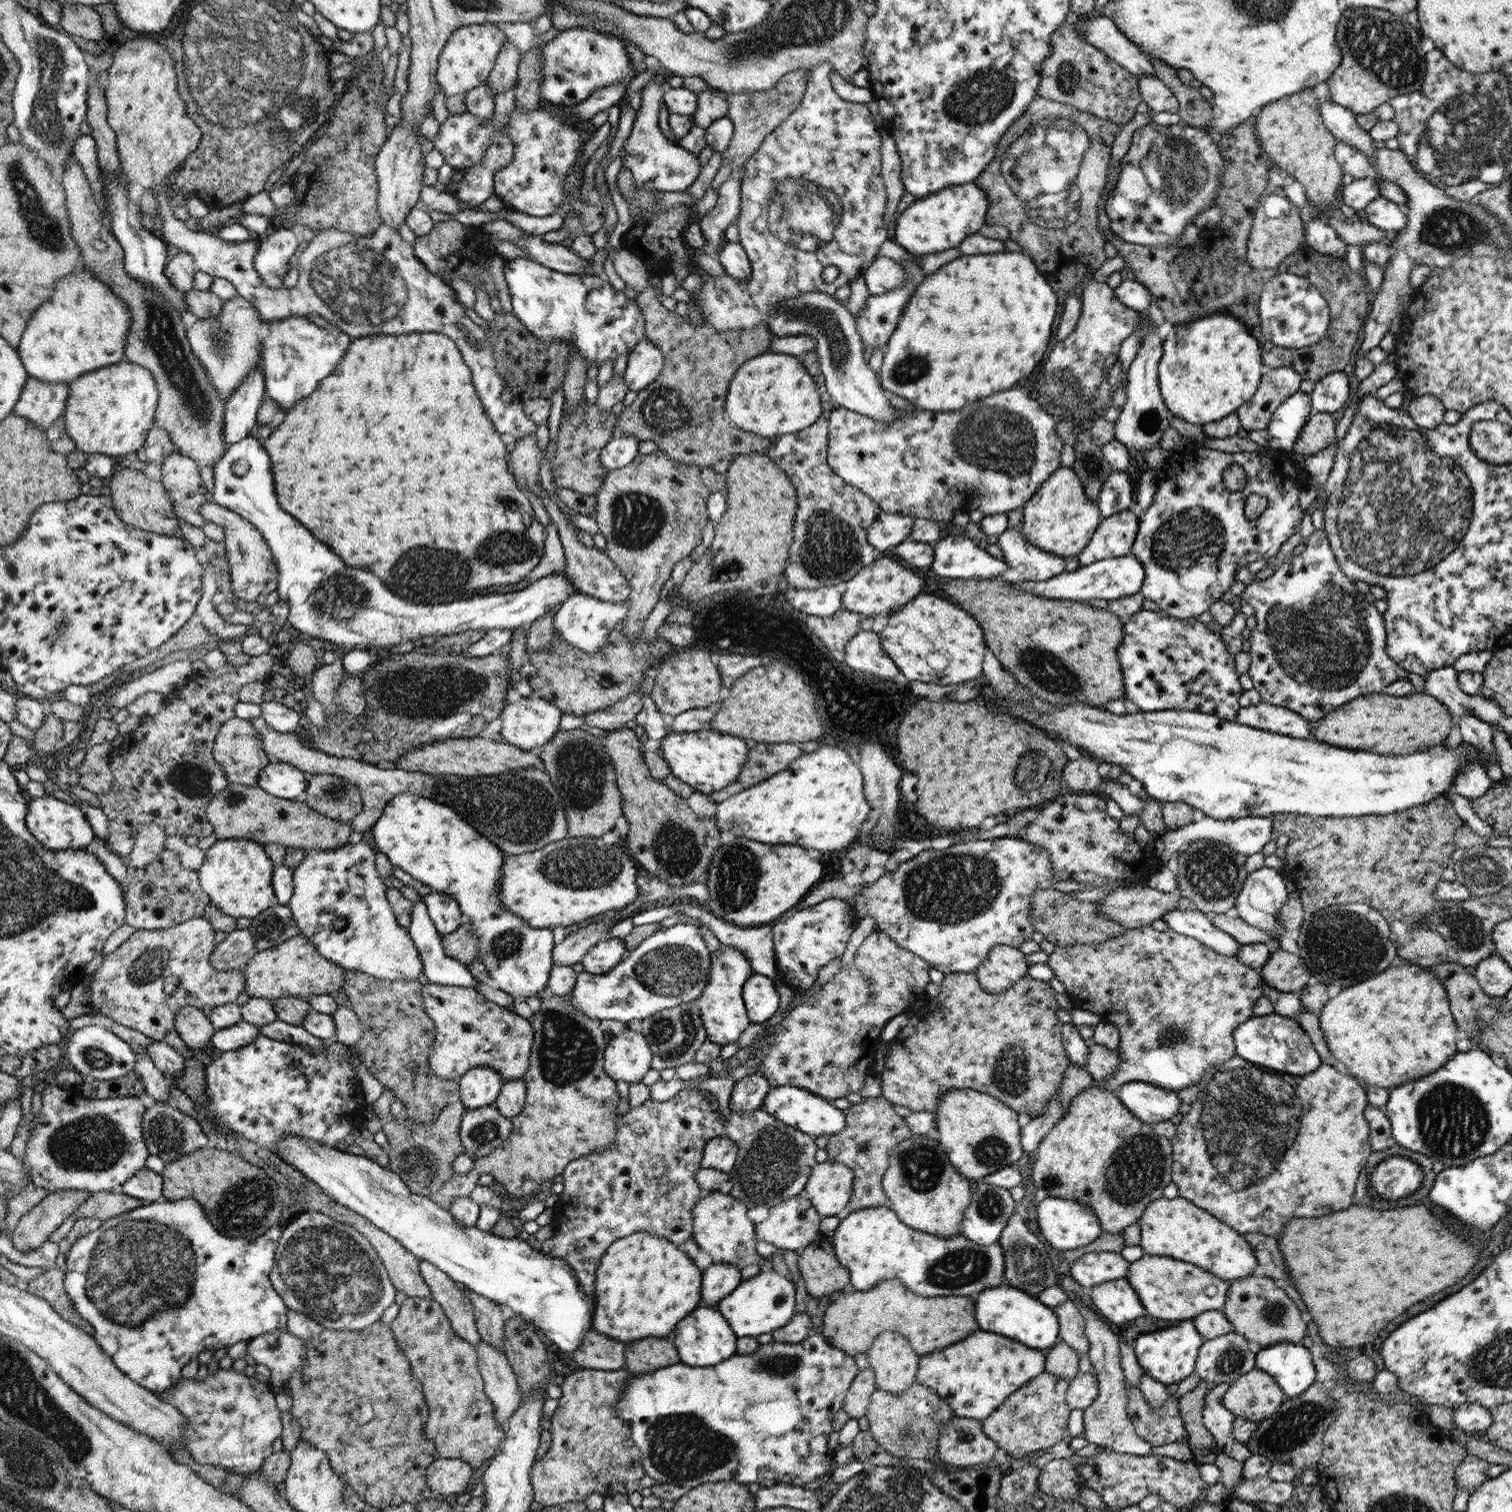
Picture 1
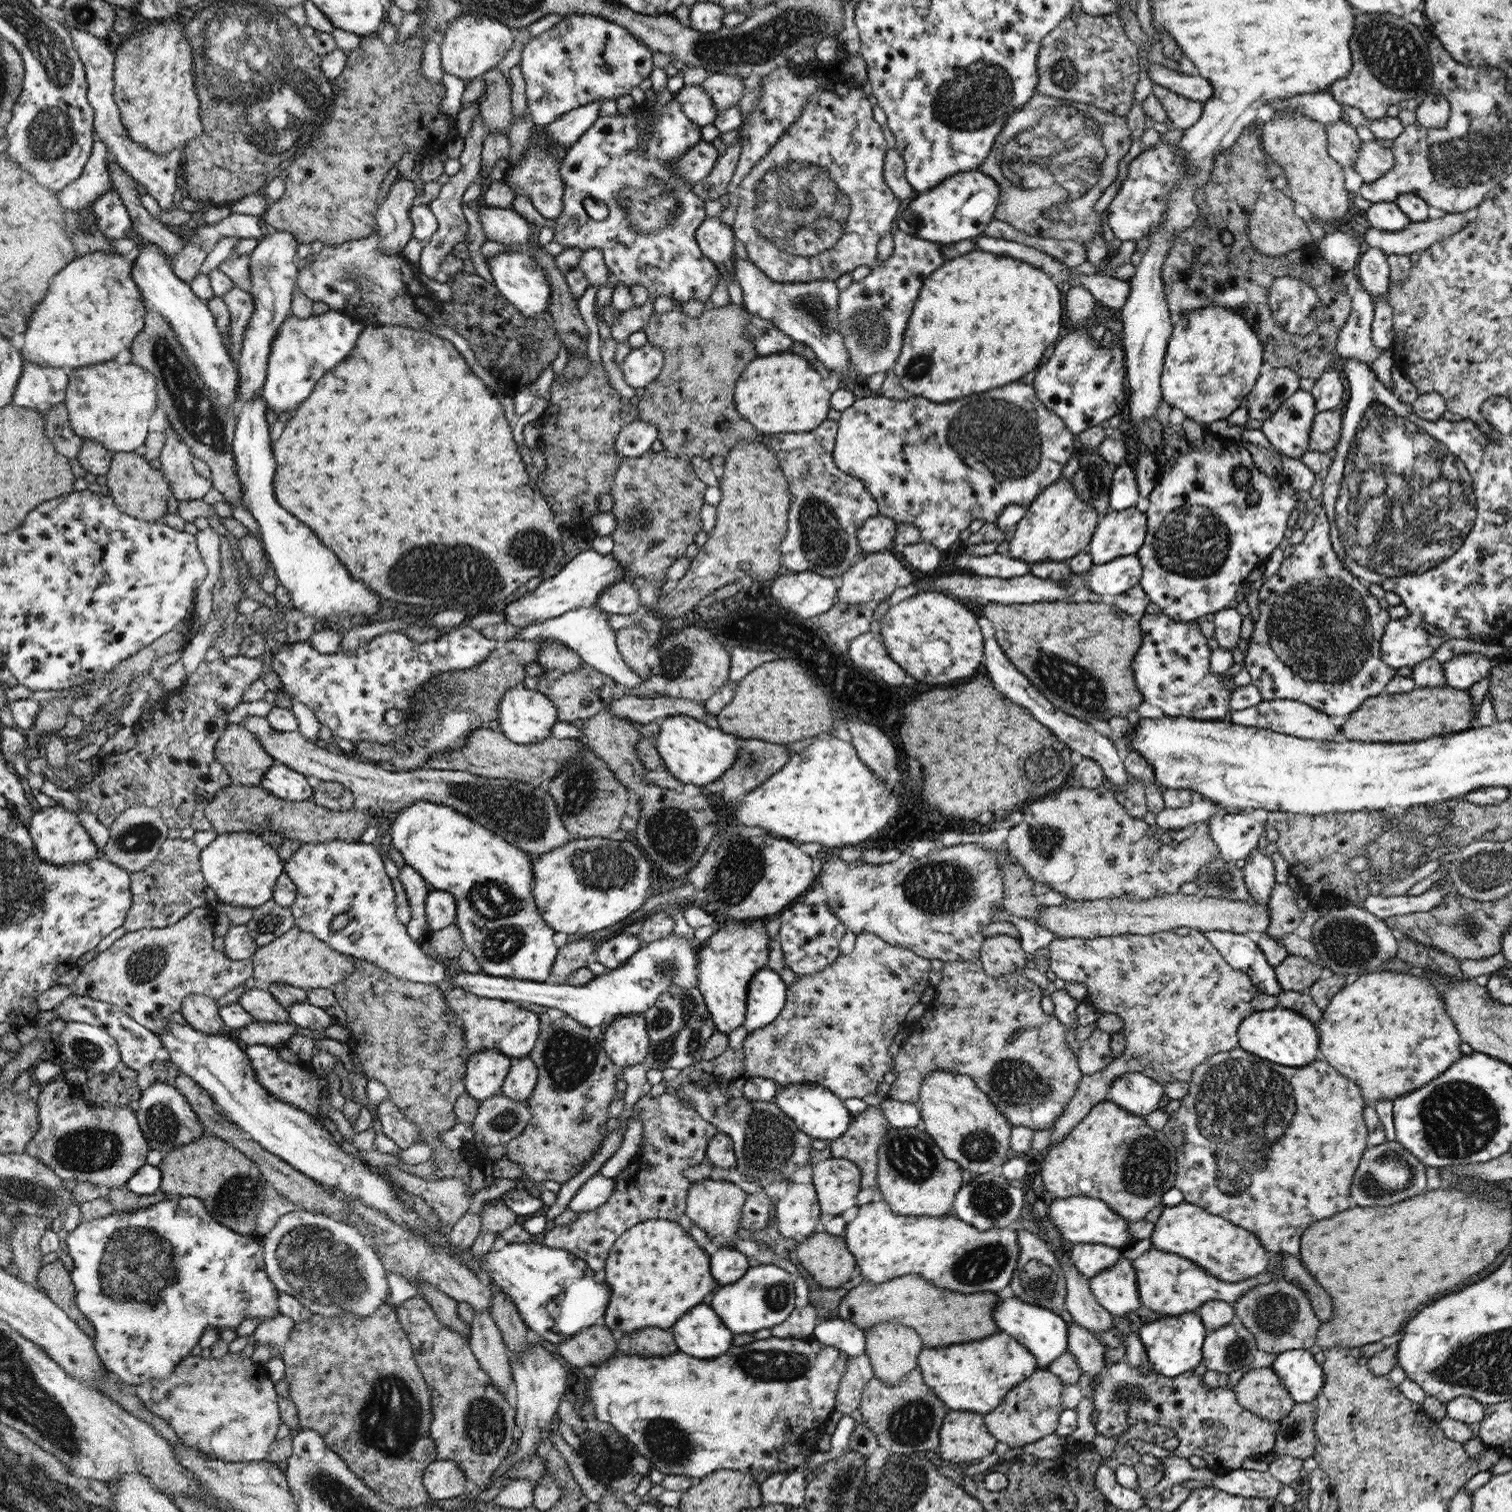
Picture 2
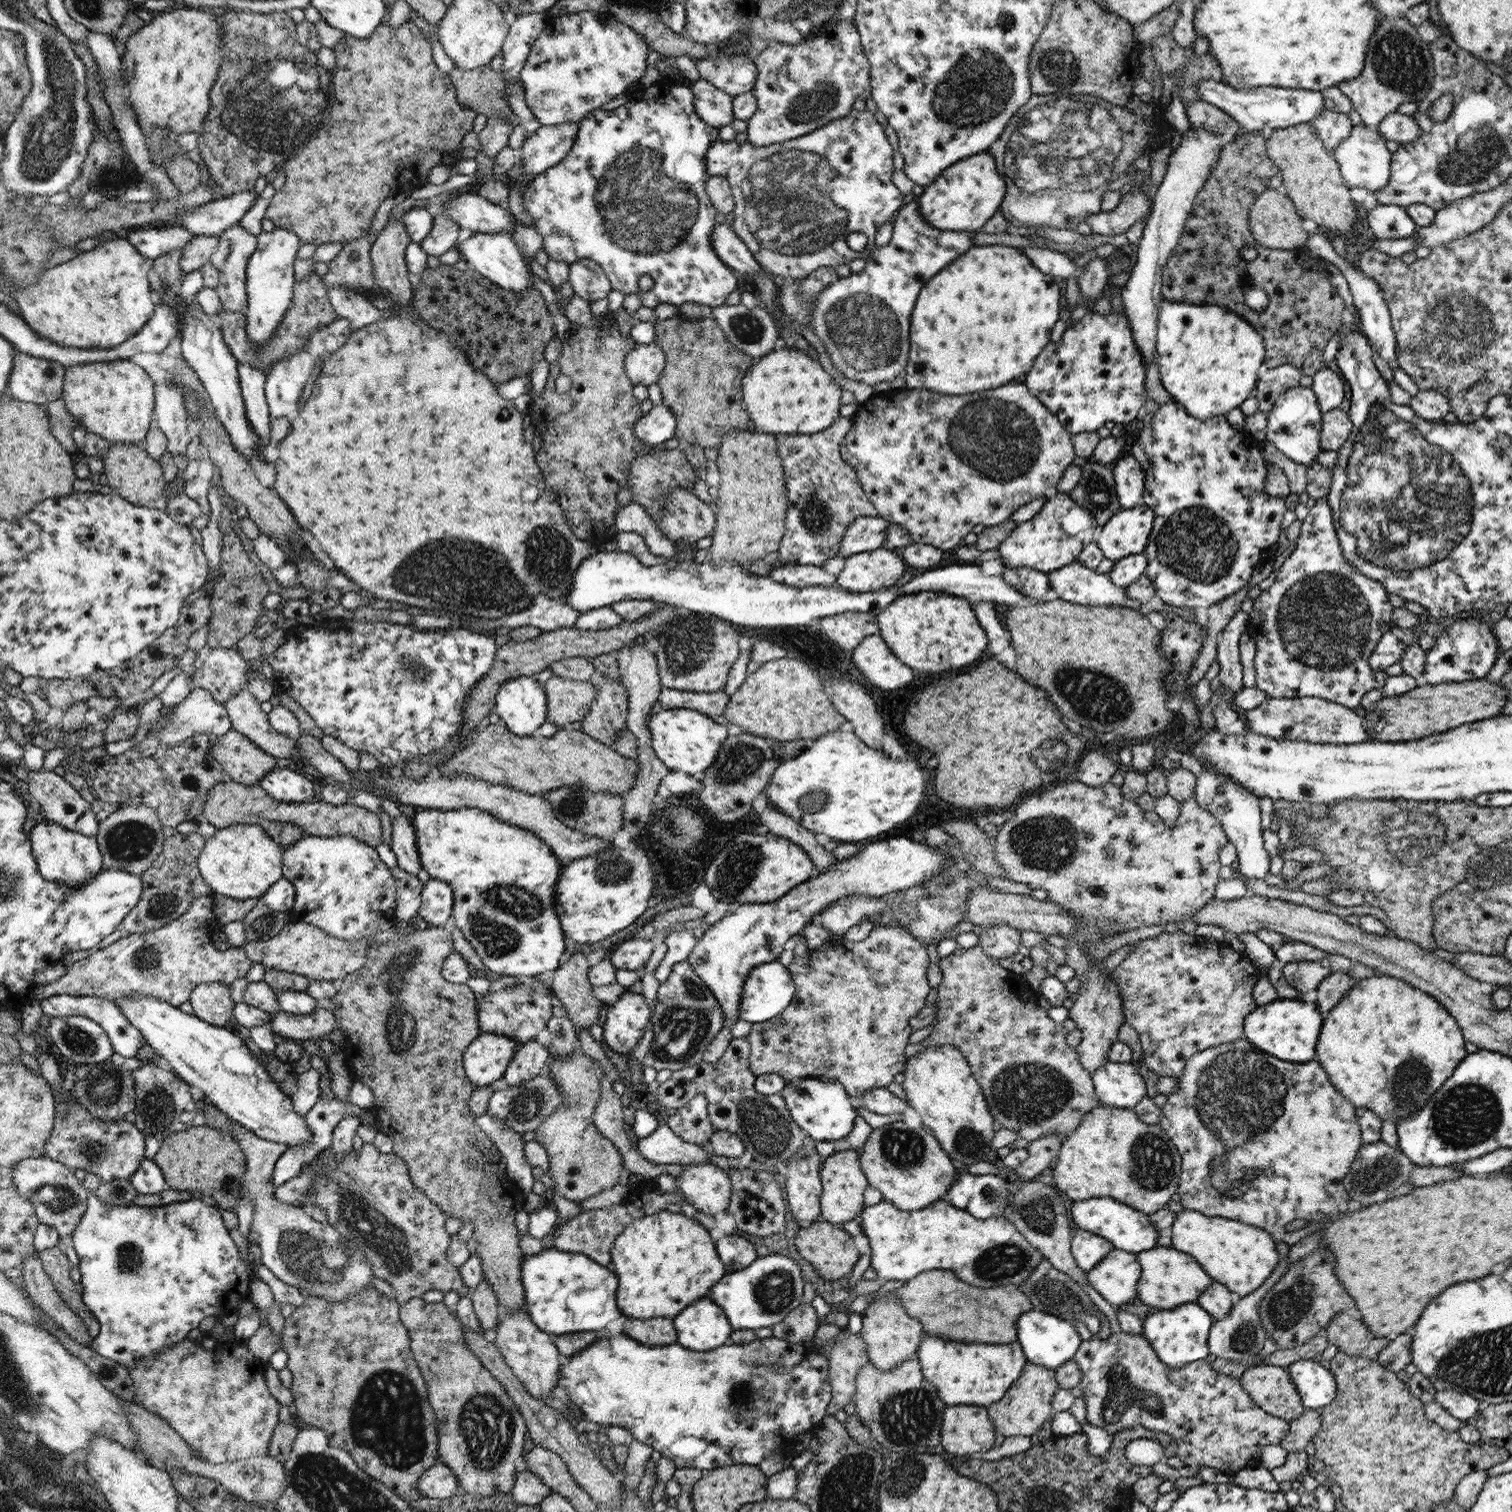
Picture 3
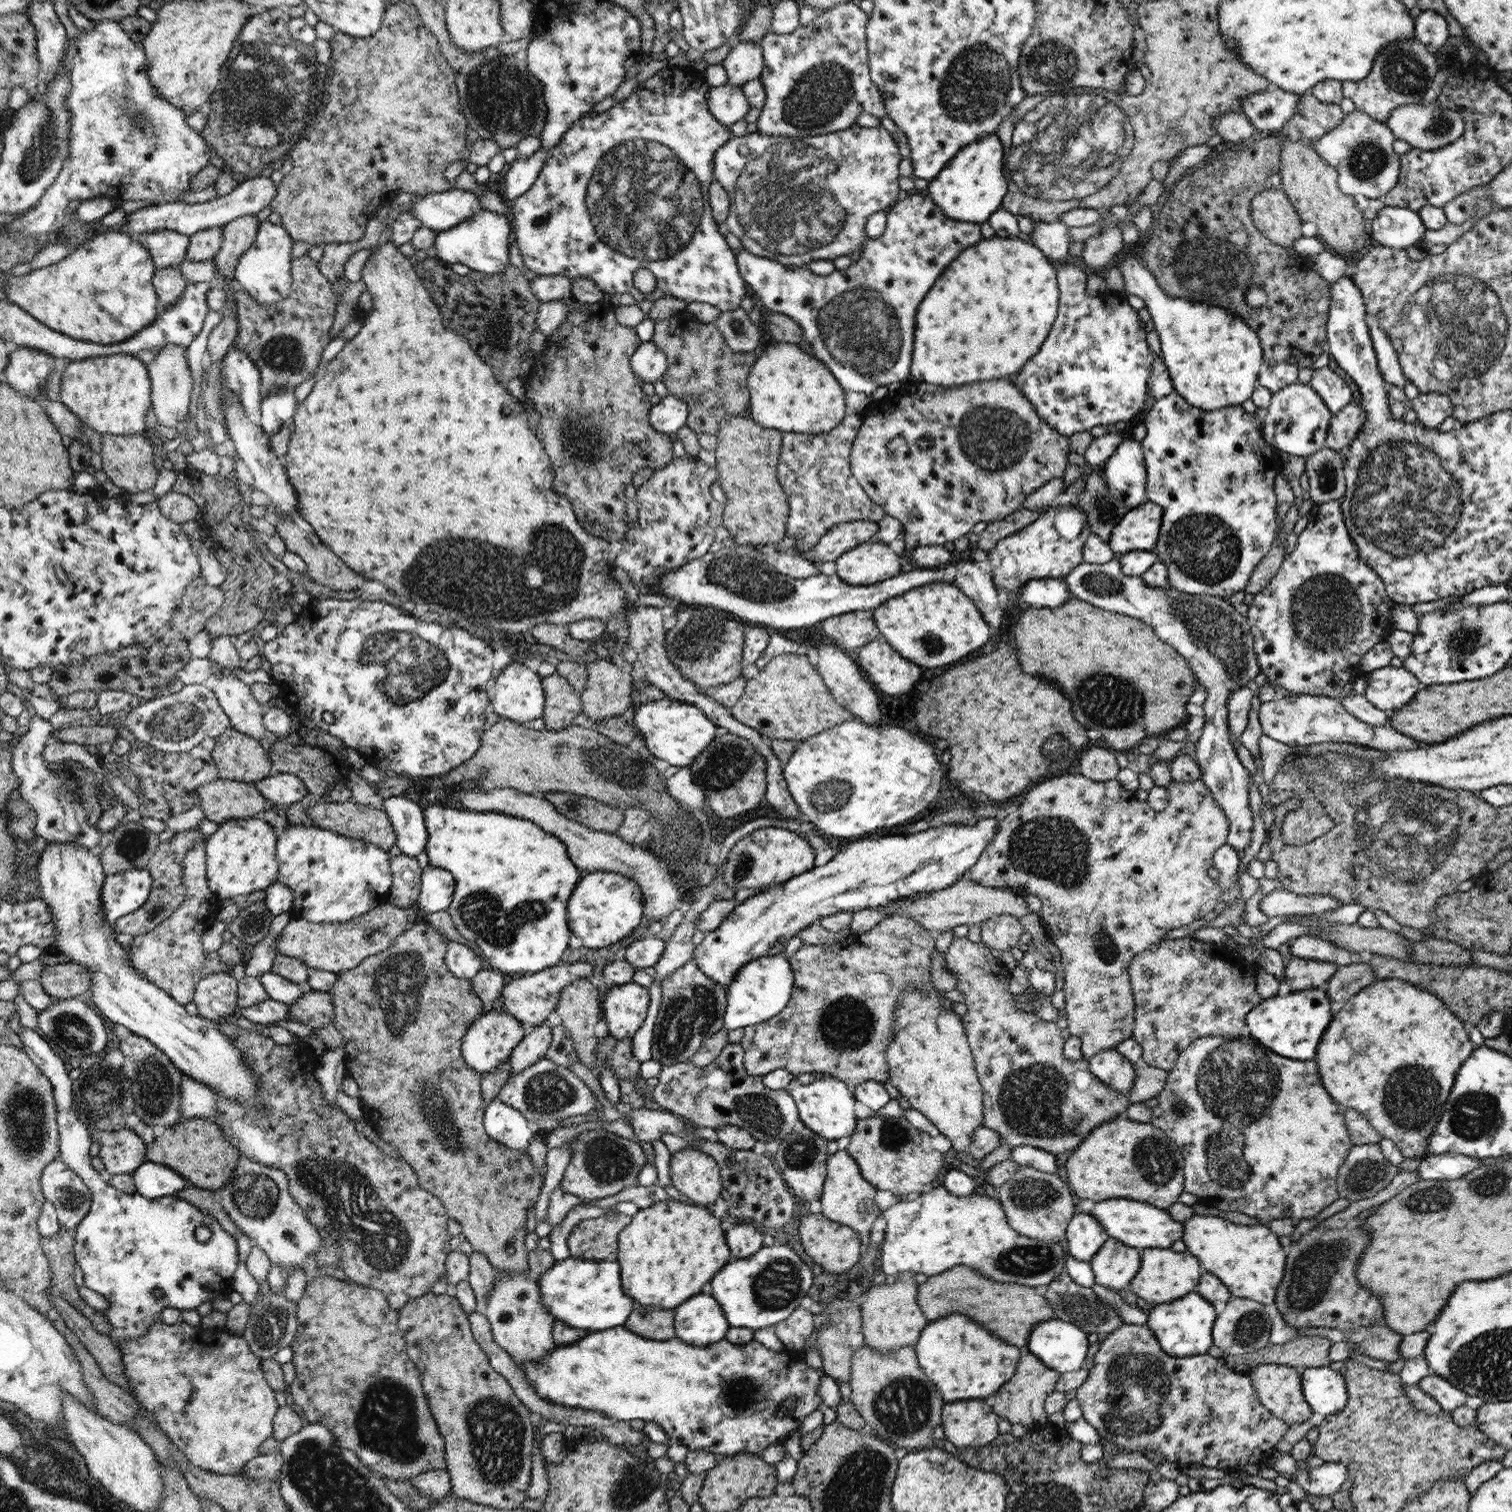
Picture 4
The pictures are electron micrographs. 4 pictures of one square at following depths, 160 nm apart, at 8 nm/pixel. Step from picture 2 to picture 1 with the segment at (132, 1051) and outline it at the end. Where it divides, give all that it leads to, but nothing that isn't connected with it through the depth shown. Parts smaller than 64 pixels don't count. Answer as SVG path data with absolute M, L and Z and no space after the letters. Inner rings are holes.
M137 1045L134 1051L138 1052L138 1066L135 1067L135 1074L141 1076L145 1084L145 1092L152 1096L155 1102L173 1103L169 1093L169 1082L164 1080L161 1072L154 1066L151 1058L147 1056L145 1046Z

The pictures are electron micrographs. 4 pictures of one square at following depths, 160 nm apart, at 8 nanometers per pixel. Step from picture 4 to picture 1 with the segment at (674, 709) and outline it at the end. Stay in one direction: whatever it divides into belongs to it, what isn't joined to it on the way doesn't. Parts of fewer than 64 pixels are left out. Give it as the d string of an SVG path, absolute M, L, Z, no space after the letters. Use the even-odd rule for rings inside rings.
M714 730L668 732L662 741L662 754L671 774L686 782L694 791L714 793L736 782L748 759L748 748L742 737Z

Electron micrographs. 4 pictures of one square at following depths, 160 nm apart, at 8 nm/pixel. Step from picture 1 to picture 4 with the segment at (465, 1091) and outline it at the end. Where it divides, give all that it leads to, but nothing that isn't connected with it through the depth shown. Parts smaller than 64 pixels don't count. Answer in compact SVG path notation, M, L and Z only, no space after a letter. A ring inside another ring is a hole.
M486 1008L486 1011L467 1030L467 1035L464 1036L462 1042L462 1055L472 1069L482 1076L486 1075L508 1062L516 1046L525 1038L524 1034L526 1032L524 1032L522 1021L512 1016L511 1013Z

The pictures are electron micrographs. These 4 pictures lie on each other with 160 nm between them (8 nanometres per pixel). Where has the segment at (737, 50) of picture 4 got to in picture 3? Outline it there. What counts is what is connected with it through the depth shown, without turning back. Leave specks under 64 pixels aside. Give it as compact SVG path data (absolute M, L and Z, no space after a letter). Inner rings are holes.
M708 56L704 59L698 59L696 68L700 73L701 80L711 82L716 88L723 89L734 98L751 90L758 76L758 68L748 56Z

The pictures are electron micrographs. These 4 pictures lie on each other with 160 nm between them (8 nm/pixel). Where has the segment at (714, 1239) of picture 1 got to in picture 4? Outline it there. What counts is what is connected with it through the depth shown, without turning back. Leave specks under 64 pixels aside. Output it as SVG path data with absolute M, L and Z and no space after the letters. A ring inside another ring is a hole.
M681 1149L671 1155L672 1186L696 1205L707 1207L720 1198L721 1170L712 1156L696 1149Z

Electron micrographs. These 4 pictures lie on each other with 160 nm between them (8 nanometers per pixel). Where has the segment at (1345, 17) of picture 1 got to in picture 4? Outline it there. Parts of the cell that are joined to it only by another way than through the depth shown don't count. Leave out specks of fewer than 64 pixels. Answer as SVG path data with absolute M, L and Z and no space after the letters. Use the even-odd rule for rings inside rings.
M1416 40L1392 42L1375 56L1372 72L1359 81L1341 81L1343 96L1350 98L1356 110L1366 113L1382 123L1399 106L1420 103L1428 92L1436 73L1441 70L1432 50Z

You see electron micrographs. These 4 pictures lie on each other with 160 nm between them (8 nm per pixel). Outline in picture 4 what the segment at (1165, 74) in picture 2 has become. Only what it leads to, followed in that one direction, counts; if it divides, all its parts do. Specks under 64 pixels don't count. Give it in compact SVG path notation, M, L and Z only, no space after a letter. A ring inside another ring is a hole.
M1270 86L1241 100L1239 111L1255 130L1282 130L1296 114L1301 94Z

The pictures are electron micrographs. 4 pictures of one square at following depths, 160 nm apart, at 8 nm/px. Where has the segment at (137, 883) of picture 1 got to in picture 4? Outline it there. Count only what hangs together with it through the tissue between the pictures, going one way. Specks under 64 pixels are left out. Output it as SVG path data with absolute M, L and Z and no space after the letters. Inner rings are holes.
M194 829L189 832L177 832L170 840L159 843L147 866L148 872L151 873L154 879L151 898L138 910L131 912L130 915L123 916L122 919L118 919L114 926L116 932L132 934L134 937L146 934L154 930L163 920L166 920L177 908L180 908L180 905L184 903L184 894L186 893L186 885L183 883L182 861L186 853L201 840L203 840L202 833L199 829Z

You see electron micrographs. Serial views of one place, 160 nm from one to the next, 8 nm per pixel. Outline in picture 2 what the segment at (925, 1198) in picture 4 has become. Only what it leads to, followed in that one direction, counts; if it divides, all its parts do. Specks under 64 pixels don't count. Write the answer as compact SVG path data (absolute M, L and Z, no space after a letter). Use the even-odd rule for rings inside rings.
M884 1200L858 1206L848 1218L843 1235L852 1254L859 1260L860 1275L872 1284L886 1283L900 1276L920 1275L926 1281L934 1282L938 1288L962 1294L988 1291L1004 1293L1008 1292L1008 1284L1014 1278L1020 1260L1016 1229L1009 1227L980 1231L952 1213L944 1216L900 1216Z

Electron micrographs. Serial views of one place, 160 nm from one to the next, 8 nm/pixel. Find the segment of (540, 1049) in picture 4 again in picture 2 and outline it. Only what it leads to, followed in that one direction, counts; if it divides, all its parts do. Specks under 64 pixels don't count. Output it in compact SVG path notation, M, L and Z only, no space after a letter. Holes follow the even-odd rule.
M530 1055L512 1059L511 1068L503 1082L503 1095L512 1100L527 1100L539 1082L539 1069Z

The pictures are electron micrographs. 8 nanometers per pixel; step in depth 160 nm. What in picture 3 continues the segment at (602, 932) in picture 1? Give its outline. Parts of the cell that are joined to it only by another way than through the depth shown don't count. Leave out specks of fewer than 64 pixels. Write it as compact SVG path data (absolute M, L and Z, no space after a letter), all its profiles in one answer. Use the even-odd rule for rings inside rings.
M572 951L569 960L560 965L558 971L549 973L550 987L555 996L562 1003L562 1006L569 1014L568 1018L572 1020L574 1026L578 1028L589 1028L596 1022L599 1022L598 1015L604 1010L604 1005L594 997L592 993L592 985L588 980L588 959L582 952Z

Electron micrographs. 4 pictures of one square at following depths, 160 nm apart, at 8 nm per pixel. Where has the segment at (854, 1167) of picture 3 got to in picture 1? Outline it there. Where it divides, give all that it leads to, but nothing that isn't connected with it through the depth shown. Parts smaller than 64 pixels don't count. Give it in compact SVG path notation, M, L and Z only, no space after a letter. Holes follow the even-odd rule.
M827 1160L816 1164L804 1194L822 1216L840 1215L854 1194L854 1180L855 1173L848 1165Z

